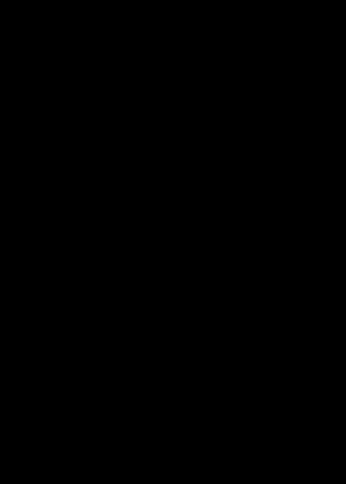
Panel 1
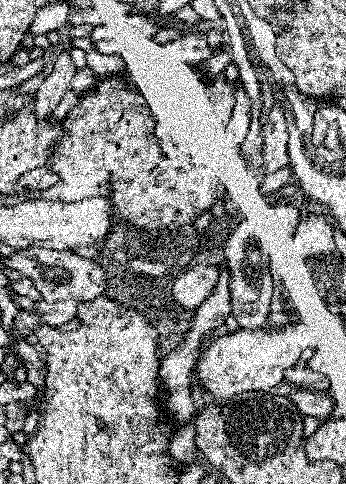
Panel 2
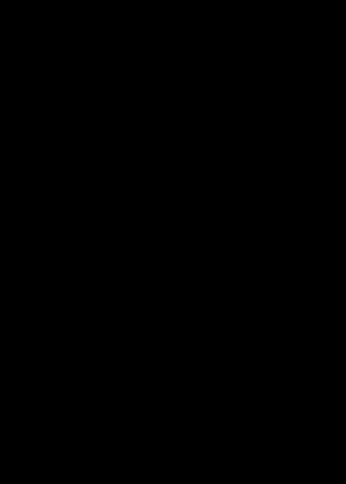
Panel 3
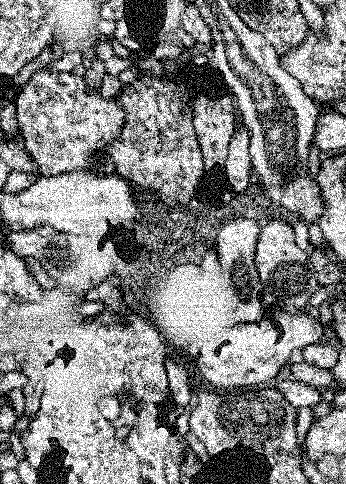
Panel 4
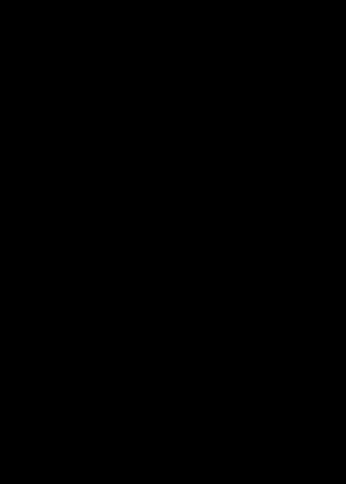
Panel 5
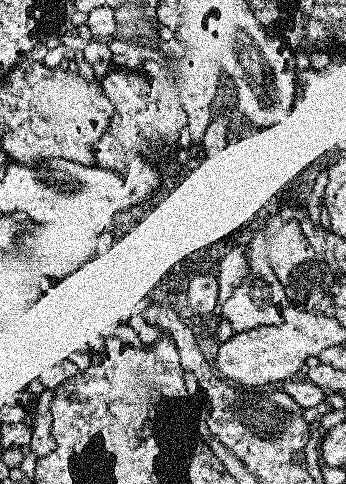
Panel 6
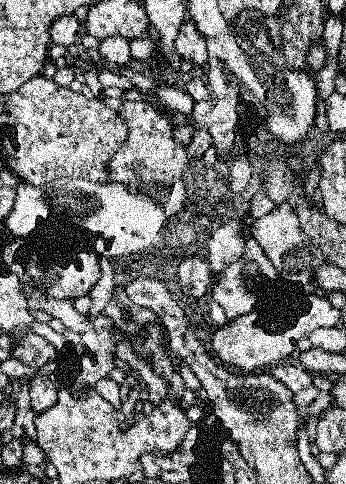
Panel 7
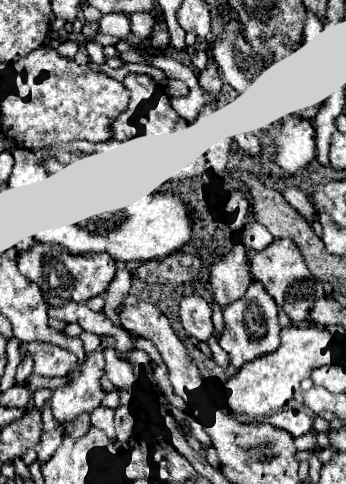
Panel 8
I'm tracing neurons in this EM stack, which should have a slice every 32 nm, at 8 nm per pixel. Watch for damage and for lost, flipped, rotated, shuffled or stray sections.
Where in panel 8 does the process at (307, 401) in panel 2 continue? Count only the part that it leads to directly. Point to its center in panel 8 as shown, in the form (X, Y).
(299, 422)

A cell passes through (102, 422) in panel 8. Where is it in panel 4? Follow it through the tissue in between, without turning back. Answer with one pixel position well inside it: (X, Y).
(110, 407)

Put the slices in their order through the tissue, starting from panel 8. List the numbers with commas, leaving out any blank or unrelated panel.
8, 7, 6, 4, 2

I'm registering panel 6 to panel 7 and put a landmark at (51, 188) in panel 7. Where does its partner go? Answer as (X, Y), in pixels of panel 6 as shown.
(39, 165)

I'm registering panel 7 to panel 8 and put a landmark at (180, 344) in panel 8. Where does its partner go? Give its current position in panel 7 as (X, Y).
(179, 307)

